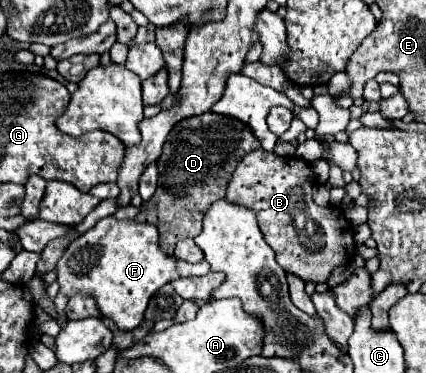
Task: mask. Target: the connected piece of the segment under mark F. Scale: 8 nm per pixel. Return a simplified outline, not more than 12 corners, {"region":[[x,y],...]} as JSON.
{"region":[[101,218],[57,262],[119,330],[179,278],[153,224]]}

